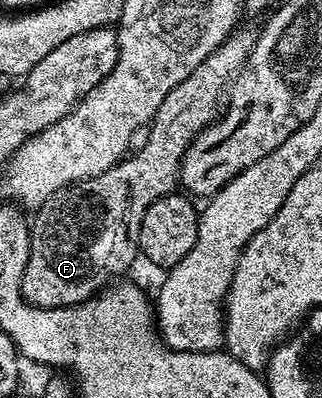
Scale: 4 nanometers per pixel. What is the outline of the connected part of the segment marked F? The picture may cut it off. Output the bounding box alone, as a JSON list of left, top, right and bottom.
[22,29,255,307]

